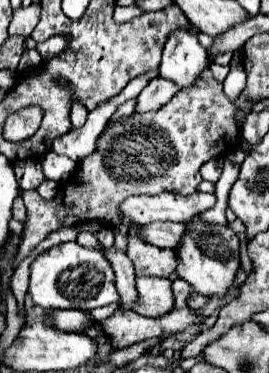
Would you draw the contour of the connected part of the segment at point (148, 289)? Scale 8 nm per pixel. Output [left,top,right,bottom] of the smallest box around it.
[135,276,175,318]

